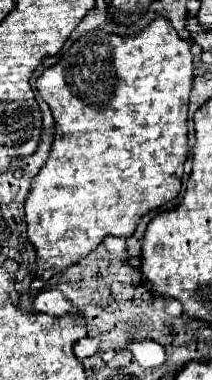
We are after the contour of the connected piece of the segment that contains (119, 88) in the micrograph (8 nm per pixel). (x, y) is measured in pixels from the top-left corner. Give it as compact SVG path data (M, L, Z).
M156 17L146 29L140 33L134 33L130 37L120 37L114 33L106 33L102 29L86 31L64 55L62 59L48 67L36 81L40 97L48 103L54 115L56 131L54 131L54 143L50 149L50 155L44 163L44 167L38 171L38 175L32 179L32 189L26 199L26 225L28 225L28 241L36 249L36 263L38 263L38 277L42 281L48 281L52 275L68 269L82 257L86 257L92 249L96 249L106 235L114 237L130 237L138 225L138 221L152 209L162 207L164 203L172 201L182 187L182 175L184 175L184 163L188 159L188 99L192 91L192 79L194 79L194 57L190 51L190 43L184 41L172 23L166 17Z

